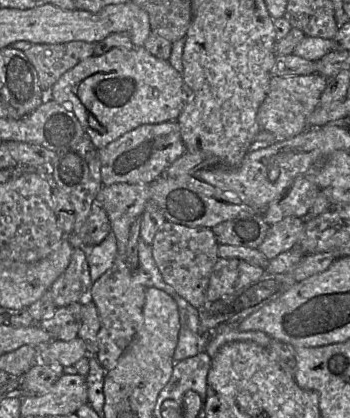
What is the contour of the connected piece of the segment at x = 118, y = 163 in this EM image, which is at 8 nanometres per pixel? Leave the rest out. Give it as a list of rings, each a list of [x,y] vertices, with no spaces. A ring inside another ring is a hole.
[[[177,121],[141,125],[98,149],[102,183],[104,186],[117,183],[151,183],[159,177],[167,176],[167,169],[186,152]]]

